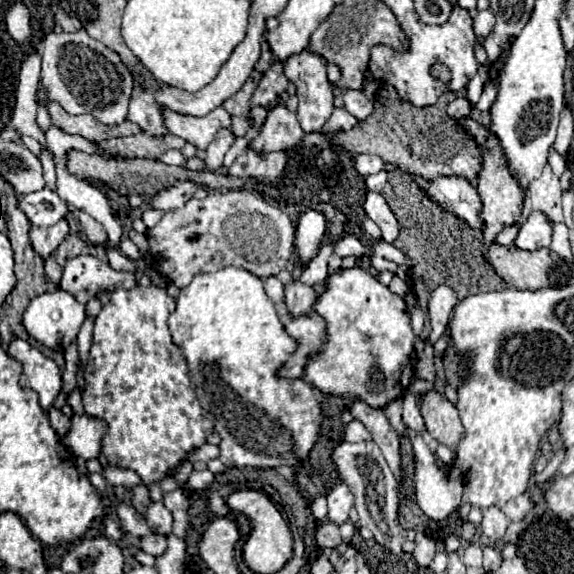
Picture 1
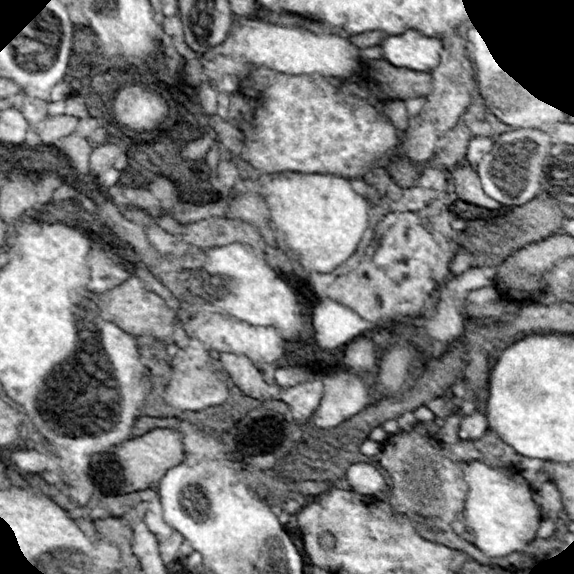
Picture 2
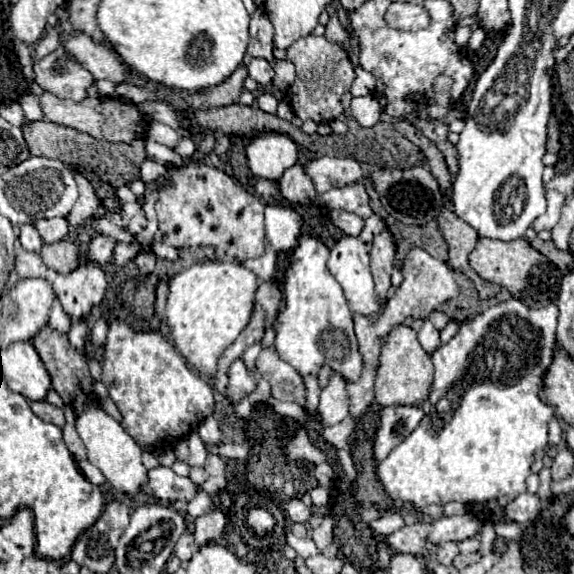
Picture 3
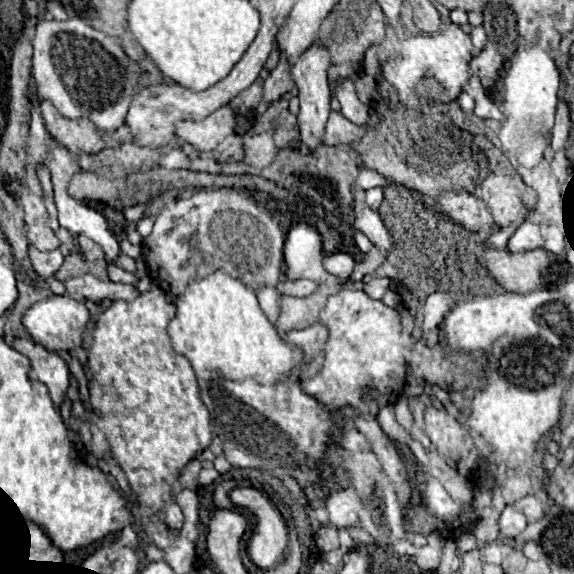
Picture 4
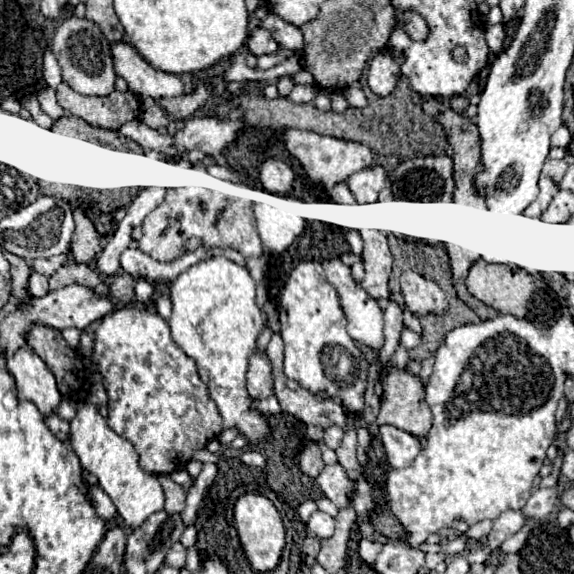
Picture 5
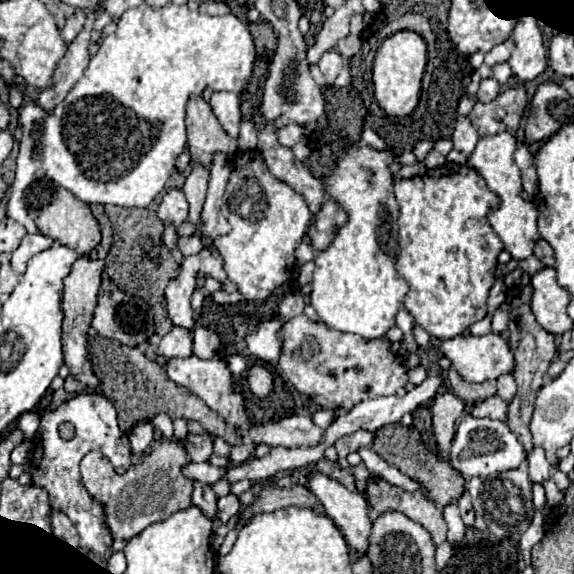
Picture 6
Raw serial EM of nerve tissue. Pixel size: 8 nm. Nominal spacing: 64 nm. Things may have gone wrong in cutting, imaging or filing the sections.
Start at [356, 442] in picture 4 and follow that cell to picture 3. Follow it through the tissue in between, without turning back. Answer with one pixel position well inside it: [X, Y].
[334, 408]

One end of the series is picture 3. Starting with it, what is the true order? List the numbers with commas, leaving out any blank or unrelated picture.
3, 2, 5, 6, 1, 4

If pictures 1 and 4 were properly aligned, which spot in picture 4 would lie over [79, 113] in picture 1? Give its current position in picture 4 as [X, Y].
[75, 115]

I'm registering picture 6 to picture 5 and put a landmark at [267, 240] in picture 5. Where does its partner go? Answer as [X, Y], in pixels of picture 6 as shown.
[284, 331]

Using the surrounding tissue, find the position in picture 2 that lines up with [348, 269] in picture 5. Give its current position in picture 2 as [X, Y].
[262, 353]

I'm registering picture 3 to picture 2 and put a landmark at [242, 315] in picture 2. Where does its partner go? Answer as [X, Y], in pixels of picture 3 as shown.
[343, 304]

